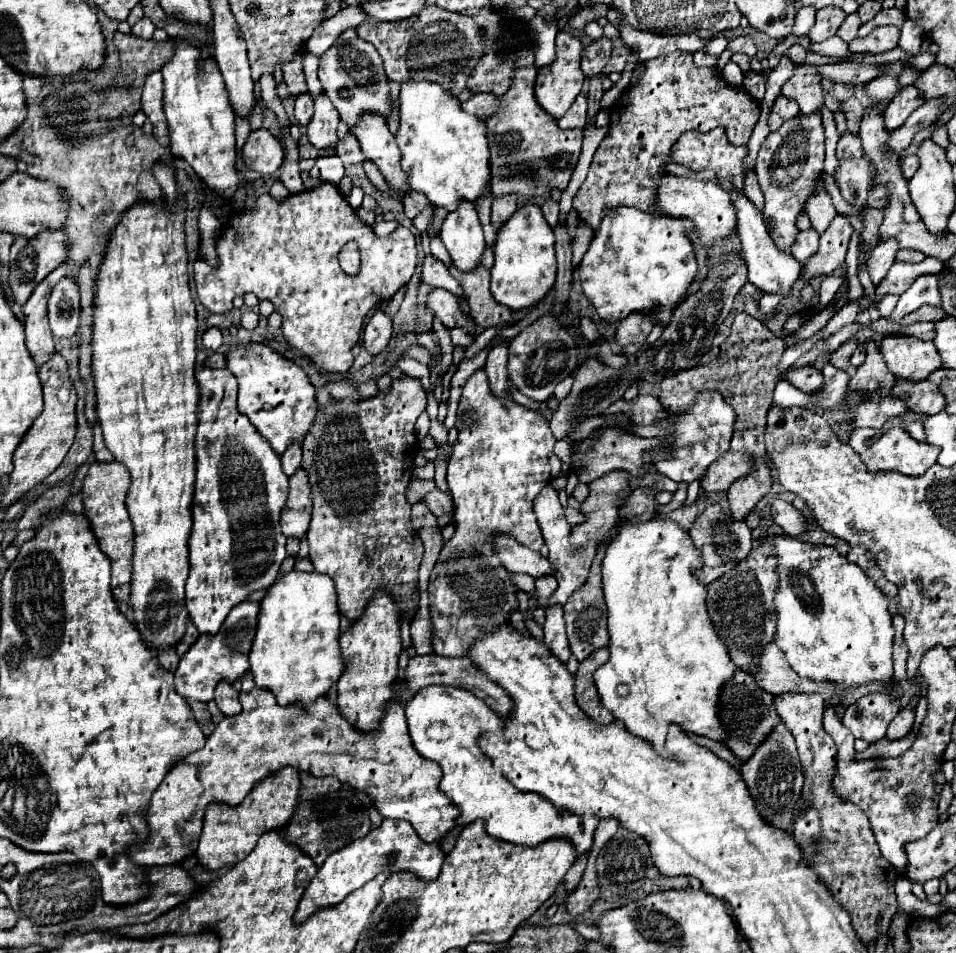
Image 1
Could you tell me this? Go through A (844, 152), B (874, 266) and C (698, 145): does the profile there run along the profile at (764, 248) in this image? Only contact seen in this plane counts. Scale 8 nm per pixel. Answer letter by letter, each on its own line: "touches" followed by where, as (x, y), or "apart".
A: apart
B: apart
C: touches (737, 190)

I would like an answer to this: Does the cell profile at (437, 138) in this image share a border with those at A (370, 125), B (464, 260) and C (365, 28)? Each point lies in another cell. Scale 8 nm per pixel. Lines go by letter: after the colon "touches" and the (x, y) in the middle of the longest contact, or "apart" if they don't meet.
A: touches (400, 163)
B: touches (462, 201)
C: touches (431, 81)

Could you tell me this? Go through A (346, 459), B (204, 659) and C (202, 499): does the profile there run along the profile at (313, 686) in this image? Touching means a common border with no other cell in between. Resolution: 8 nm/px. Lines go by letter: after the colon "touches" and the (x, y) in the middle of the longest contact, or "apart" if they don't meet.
A: touches (334, 588)
B: touches (254, 637)
C: touches (272, 581)

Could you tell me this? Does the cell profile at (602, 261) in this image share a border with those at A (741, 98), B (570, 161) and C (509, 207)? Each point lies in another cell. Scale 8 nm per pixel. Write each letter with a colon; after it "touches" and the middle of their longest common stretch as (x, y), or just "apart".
A: touches (626, 206)
B: apart
C: apart

